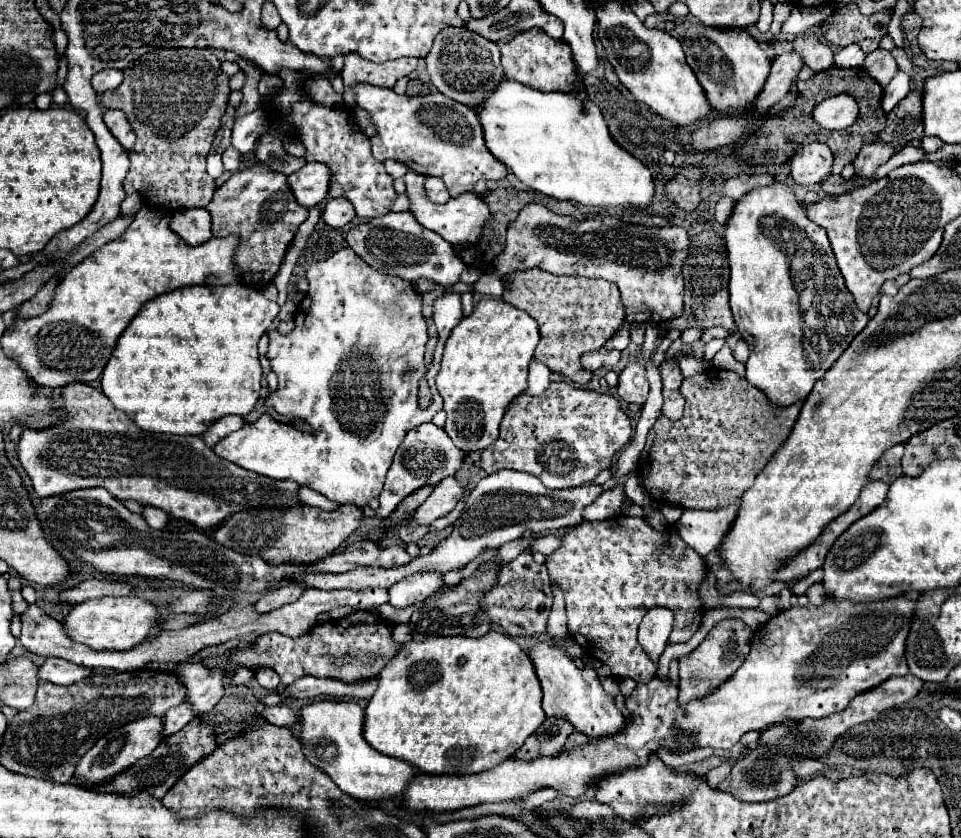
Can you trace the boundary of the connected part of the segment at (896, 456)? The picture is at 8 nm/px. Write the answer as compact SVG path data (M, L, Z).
M896 444L896 446L888 448L882 454L882 458L876 462L876 466L870 470L868 478L892 484L896 478L902 476L902 466L900 466L902 454L904 454L904 444Z

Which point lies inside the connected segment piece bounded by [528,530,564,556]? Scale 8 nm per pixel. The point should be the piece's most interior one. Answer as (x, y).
(549, 543)

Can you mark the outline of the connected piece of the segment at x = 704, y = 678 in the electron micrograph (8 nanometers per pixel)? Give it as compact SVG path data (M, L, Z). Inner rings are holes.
M720 620L718 624L714 624L706 640L696 650L692 650L688 656L682 656L678 660L680 662L680 684L678 684L680 704L686 704L692 698L710 694L716 686L720 686L720 682L730 678L740 668L744 658L748 656L752 634L754 630L742 620Z

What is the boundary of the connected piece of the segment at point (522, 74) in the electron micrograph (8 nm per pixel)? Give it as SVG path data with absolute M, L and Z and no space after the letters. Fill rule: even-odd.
M540 28L520 32L508 42L502 42L500 52L502 52L504 74L522 84L538 88L542 92L566 92L566 90L570 92L574 86L578 90L586 90L586 86L582 84L582 76L578 74L576 64L572 60L570 46L564 40L550 38Z

